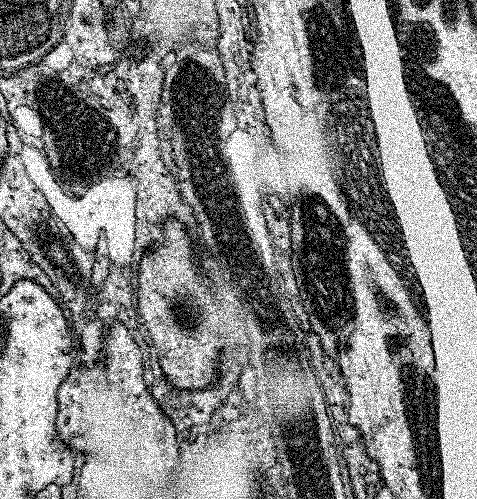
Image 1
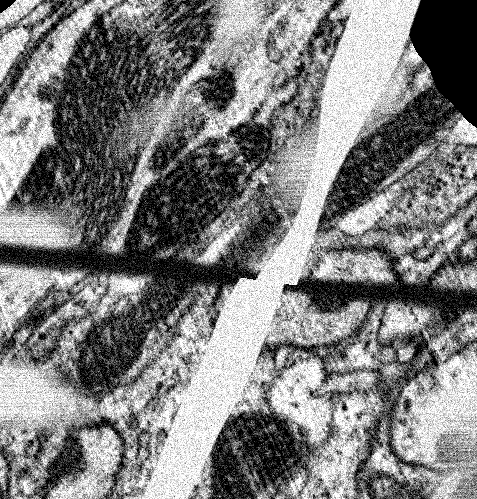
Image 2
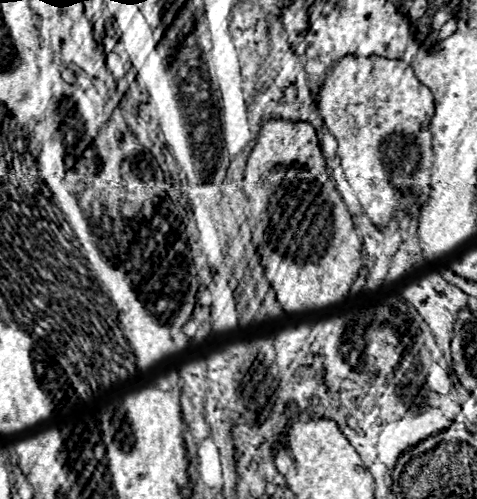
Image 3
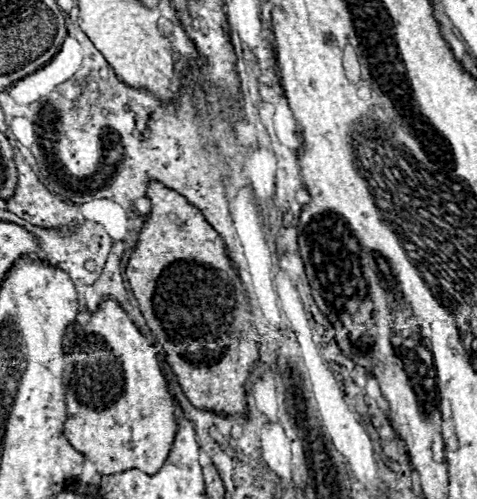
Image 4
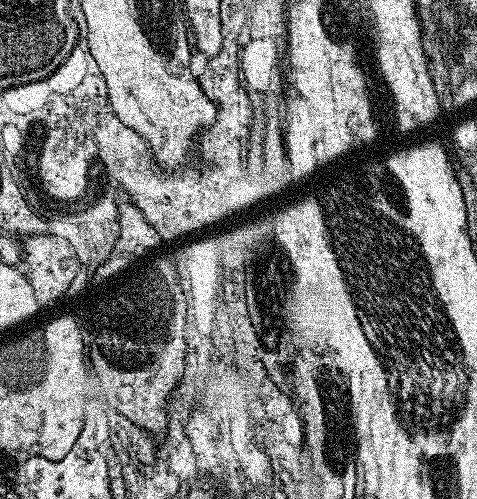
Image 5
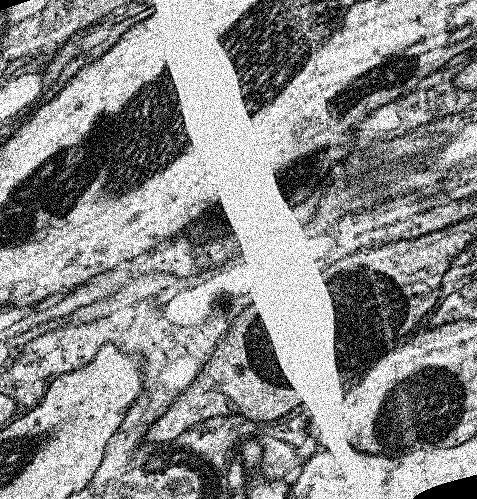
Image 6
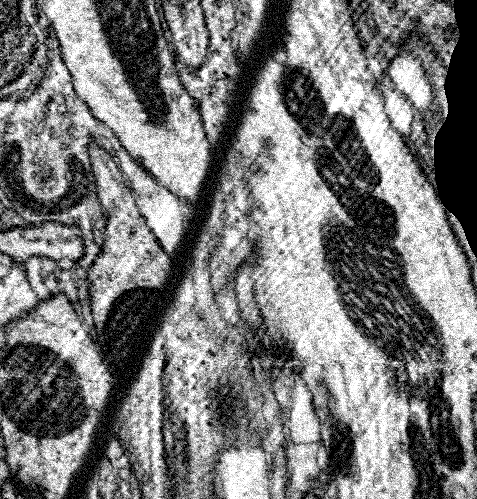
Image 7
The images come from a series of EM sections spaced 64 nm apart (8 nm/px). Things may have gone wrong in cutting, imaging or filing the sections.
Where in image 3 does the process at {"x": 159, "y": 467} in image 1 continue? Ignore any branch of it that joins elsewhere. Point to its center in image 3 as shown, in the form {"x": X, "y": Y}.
{"x": 376, "y": 109}

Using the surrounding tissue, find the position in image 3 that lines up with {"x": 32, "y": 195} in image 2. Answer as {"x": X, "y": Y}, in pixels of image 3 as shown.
{"x": 58, "y": 394}

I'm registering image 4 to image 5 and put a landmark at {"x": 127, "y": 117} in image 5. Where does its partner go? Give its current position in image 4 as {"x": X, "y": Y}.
{"x": 130, "y": 87}

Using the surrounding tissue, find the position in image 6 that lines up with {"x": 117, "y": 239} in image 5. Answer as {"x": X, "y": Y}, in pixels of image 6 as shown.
{"x": 215, "y": 414}

